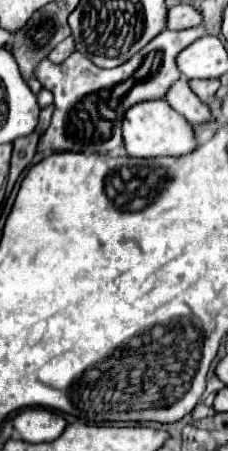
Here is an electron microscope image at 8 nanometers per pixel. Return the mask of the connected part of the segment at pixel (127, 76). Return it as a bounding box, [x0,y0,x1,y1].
[35,26,205,154]

